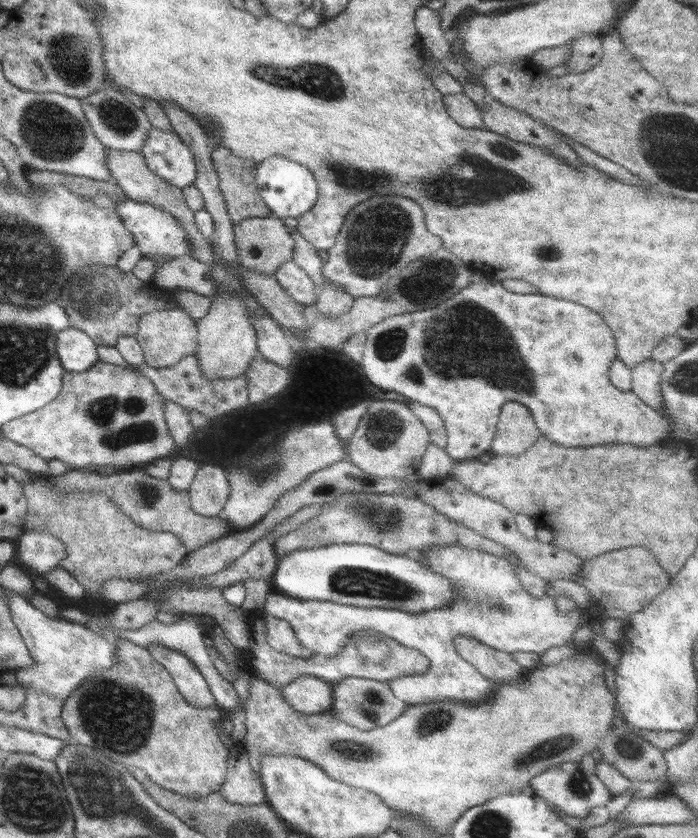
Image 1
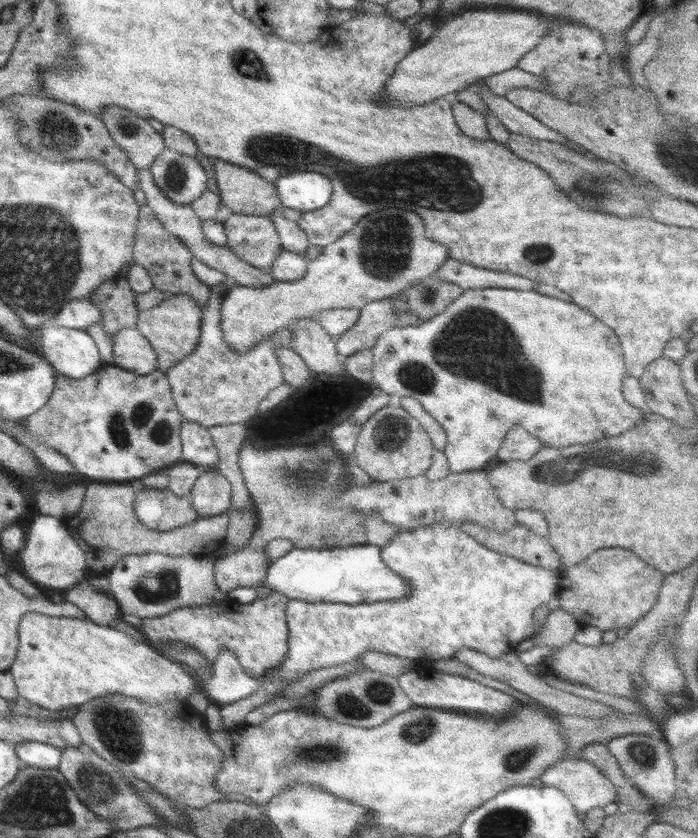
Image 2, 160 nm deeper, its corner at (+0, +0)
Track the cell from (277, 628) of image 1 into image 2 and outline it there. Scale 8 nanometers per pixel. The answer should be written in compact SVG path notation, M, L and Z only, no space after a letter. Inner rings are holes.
M272 592L268 598L256 599L248 605L239 605L234 599L218 606L188 607L168 612L166 616L142 619L138 629L154 646L160 643L182 643L196 649L207 660L217 662L220 650L228 649L236 655L242 668L255 679L265 670L279 666L288 656L289 628L286 622L288 598Z

